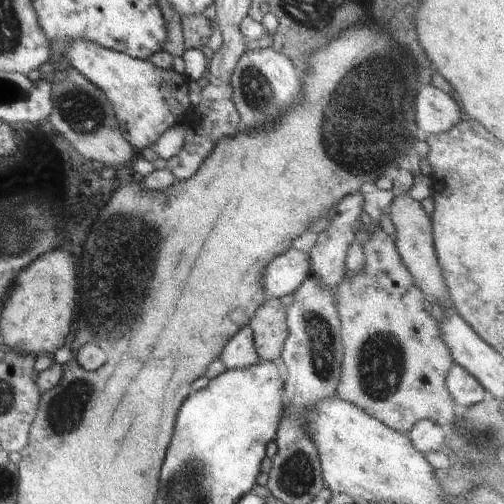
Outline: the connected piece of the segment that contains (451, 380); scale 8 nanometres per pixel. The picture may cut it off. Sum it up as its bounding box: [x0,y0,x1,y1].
[445,363,487,409]

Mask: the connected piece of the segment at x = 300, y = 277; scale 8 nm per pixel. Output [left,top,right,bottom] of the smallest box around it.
[264,248,309,299]

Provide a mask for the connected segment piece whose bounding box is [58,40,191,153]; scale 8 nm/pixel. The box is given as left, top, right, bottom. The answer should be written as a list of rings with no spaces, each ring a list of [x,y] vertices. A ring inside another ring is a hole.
[[[86,40],[70,41],[67,50],[58,56],[106,95],[124,138],[137,153],[146,146],[154,146],[160,135],[177,127],[184,112],[190,110],[188,84],[191,80],[174,69],[156,68],[148,59],[137,59]]]

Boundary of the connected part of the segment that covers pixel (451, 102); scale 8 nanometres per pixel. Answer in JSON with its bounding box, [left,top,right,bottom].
[415,84,465,135]

